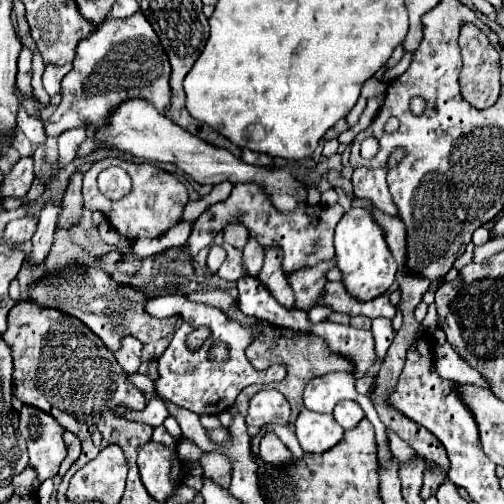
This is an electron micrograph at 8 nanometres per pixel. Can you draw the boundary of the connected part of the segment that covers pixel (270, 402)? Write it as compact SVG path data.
M265 389L251 397L245 421L251 427L261 427L265 423L287 425L289 413L291 413L291 409L289 409L289 403L285 401L285 397L281 397L281 393L275 389Z

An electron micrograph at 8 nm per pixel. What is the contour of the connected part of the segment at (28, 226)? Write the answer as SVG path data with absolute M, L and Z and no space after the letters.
M27 215L23 219L15 219L5 229L5 241L21 245L21 243L25 243L25 241L29 241L33 237L35 229L37 229L37 217L35 215Z

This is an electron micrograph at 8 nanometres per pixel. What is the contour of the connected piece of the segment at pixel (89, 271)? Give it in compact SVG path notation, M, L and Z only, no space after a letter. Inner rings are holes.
M67 265L61 271L49 273L43 279L29 285L29 297L39 307L49 307L77 317L85 323L111 351L121 349L123 337L137 337L141 343L151 343L161 339L163 325L171 325L169 319L155 319L145 311L149 297L131 285L119 285L101 267L87 265Z

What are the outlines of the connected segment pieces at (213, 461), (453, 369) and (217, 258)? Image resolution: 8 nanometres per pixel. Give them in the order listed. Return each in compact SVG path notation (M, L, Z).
M201 455L199 463L201 463L207 479L215 481L223 489L229 487L229 481L231 481L231 465L229 465L229 459L225 455Z
M447 343L437 349L437 353L435 353L435 363L437 363L437 365L435 365L435 367L437 367L437 373L439 373L443 379L489 387L487 381L485 381L477 371L469 369L469 365L465 365L465 361L461 361L461 357L459 357Z
M213 245L209 251L209 257L207 257L207 267L211 269L211 273L219 271L219 265L223 263L223 259L225 259L225 249L219 245Z

